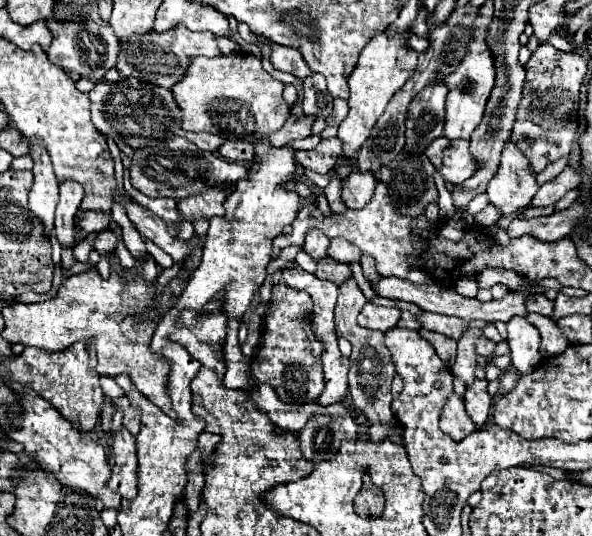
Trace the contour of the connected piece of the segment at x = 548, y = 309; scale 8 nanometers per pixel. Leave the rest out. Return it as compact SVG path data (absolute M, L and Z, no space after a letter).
M540 294L538 298L534 296L534 298L530 298L530 300L528 300L528 310L530 310L530 312L536 312L536 314L542 314L542 316L552 318L552 314L554 314L554 302L550 302L544 294Z

